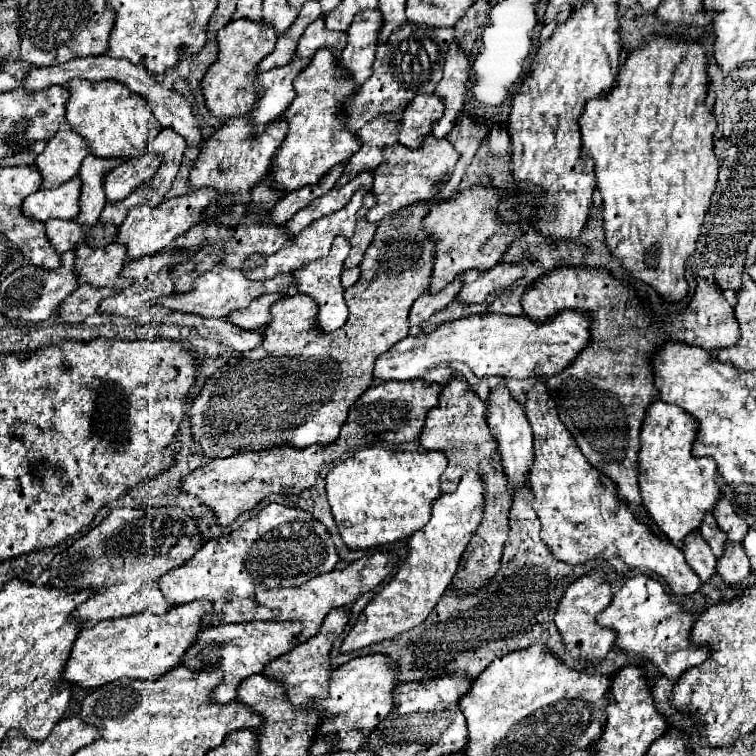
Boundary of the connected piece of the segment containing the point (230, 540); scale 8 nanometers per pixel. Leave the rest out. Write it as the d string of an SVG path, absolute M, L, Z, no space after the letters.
M272 502L260 514L240 524L240 528L236 528L232 534L208 540L188 564L162 576L160 590L166 594L170 604L186 604L208 598L214 604L212 612L204 618L210 622L210 626L274 620L274 610L258 606L258 588L270 590L282 586L300 586L320 574L332 572L338 562L338 550L322 522L318 522L306 510Z

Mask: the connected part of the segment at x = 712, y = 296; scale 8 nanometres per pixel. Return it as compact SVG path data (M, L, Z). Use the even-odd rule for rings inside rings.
M562 266L562 268L556 268L556 270L552 270L552 272L546 272L546 274L542 274L542 278L536 280L536 284L532 284L532 286L522 294L522 308L524 308L524 314L530 316L530 318L536 320L536 322L544 322L546 318L552 318L554 314L558 314L560 310L566 310L566 308L584 310L584 312L588 312L588 314L594 318L594 320L592 320L592 330L594 330L594 332L592 332L592 342L588 344L588 348L586 348L564 372L560 372L558 376L546 378L546 386L548 386L548 390L550 390L554 402L558 404L558 416L560 416L560 420L562 420L562 422L566 424L566 428L574 434L574 438L576 438L576 442L578 442L582 454L586 456L586 460L588 460L596 470L600 470L600 472L604 472L606 476L612 478L612 482L614 482L616 488L618 488L618 496L622 496L624 500L628 500L630 510L634 510L642 522L646 522L646 518L642 518L642 502L640 502L640 490L638 490L638 444L640 444L640 442L638 442L638 436L640 436L640 424L642 424L642 418L644 418L644 412L646 412L648 404L654 402L654 400L658 400L656 388L654 388L654 380L652 380L652 368L650 368L650 358L652 358L652 354L654 354L666 340L680 340L680 342L684 342L684 344L688 344L688 346L702 346L702 348L708 350L712 356L716 356L716 350L734 346L734 344L740 340L740 328L738 328L738 324L736 324L732 306L730 306L730 302L724 298L722 290L718 290L716 284L710 284L706 278L700 278L700 276L696 278L696 282L698 282L698 284L696 284L694 296L690 298L690 302L688 302L686 306L680 306L680 304L678 304L678 306L666 306L666 310L654 310L652 306L646 306L646 304L642 302L642 298L638 298L638 294L636 294L634 288L630 288L630 286L624 284L622 280L616 280L606 268L590 268L590 266L586 266L586 268L582 268L582 266L578 266L578 268L574 268L574 266ZM610 344L614 344L614 358L588 358L588 356L596 356L596 354L610 352Z

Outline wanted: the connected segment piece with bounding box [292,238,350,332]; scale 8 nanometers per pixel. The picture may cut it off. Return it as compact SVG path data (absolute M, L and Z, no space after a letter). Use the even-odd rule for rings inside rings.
M336 238L330 254L326 258L314 260L314 262L306 264L304 270L294 270L292 272L294 280L298 282L298 286L296 286L298 292L306 294L306 296L310 296L318 302L318 322L316 322L316 326L322 332L334 332L334 330L342 328L348 320L348 306L344 302L344 288L342 288L342 282L340 282L348 250L350 250L350 240L348 238Z

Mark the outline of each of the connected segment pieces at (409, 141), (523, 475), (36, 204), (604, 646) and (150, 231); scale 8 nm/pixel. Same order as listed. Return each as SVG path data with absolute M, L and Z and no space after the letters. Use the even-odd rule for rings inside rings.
M418 94L402 112L400 144L416 150L422 138L432 132L432 124L442 118L444 106L438 94Z
M500 382L490 390L490 396L486 400L488 412L486 412L486 422L490 426L492 436L498 442L498 454L502 456L502 466L506 470L508 482L512 486L522 486L528 480L528 470L534 460L534 442L532 442L532 428L524 416L524 408L514 402L512 394L508 392L506 384Z
M72 178L66 184L54 190L38 190L28 196L22 204L24 214L46 222L50 218L72 220L78 216L78 198L80 198L82 182L80 178Z
M592 570L586 576L580 576L576 582L568 586L564 592L558 610L556 610L556 626L564 638L564 646L572 656L584 656L588 660L602 660L610 648L614 646L614 630L606 630L606 626L598 626L596 614L602 612L612 600L610 584L604 580L602 570Z
M190 190L186 196L178 196L178 198L170 198L158 206L148 206L138 204L134 208L130 208L124 224L118 228L118 242L128 246L128 258L130 260L138 260L144 254L156 254L162 248L170 248L174 244L174 238L186 234L186 230L190 230L194 224L198 224L202 220L202 210L206 210L206 206L210 206L210 202L214 202L214 190Z

